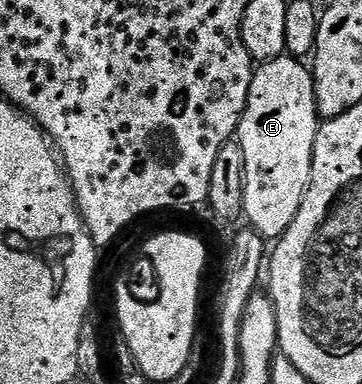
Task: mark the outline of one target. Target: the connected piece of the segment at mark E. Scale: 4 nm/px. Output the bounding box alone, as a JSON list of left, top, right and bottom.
[236,54,319,242]

